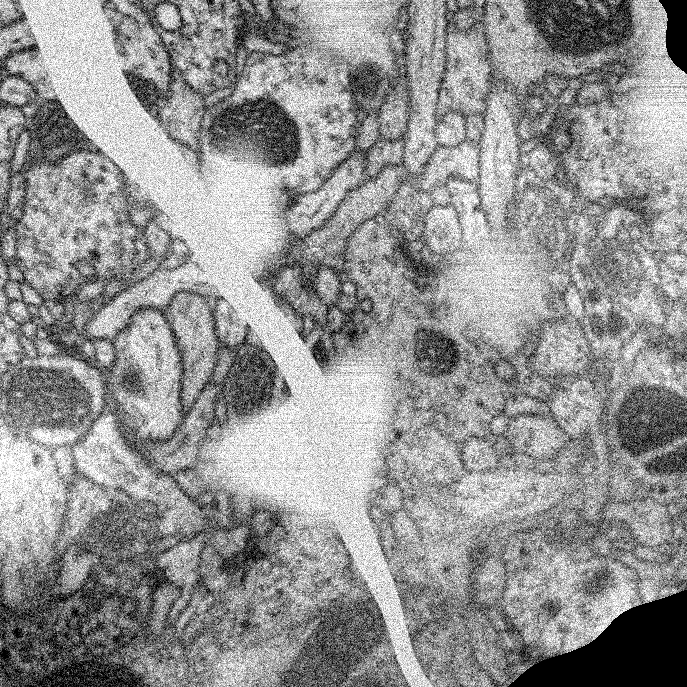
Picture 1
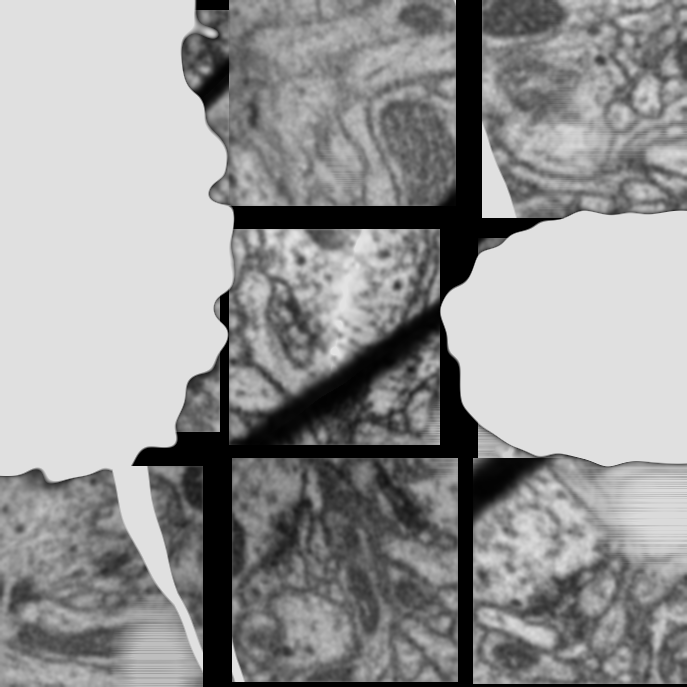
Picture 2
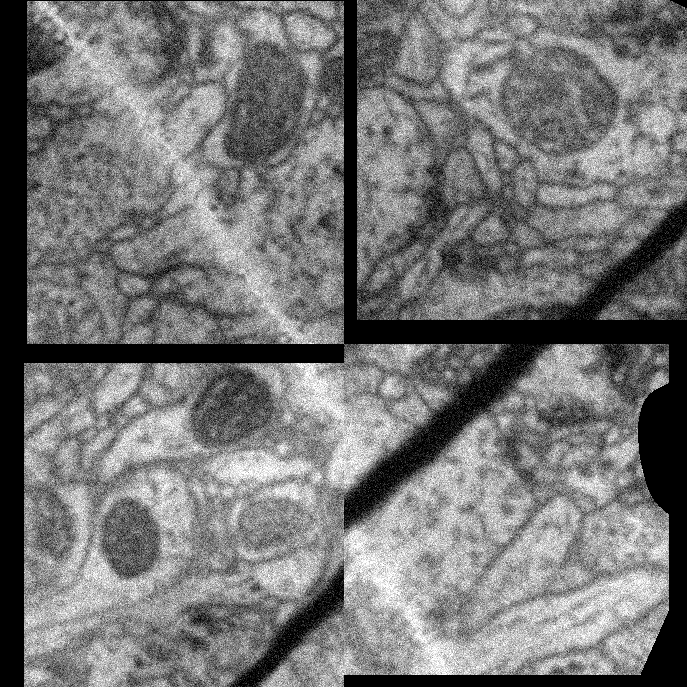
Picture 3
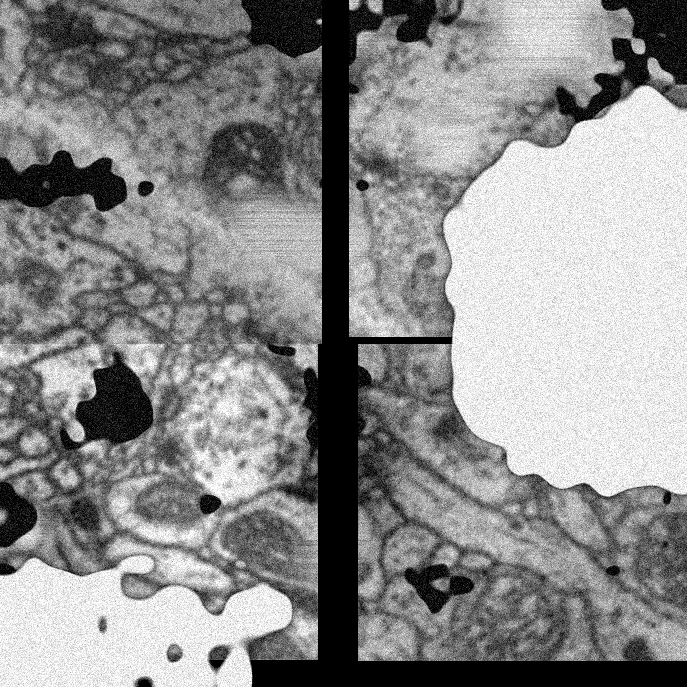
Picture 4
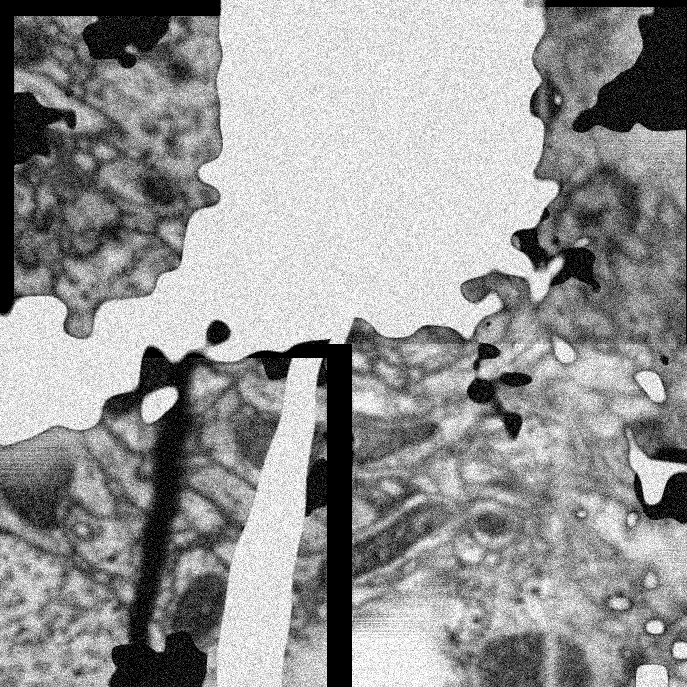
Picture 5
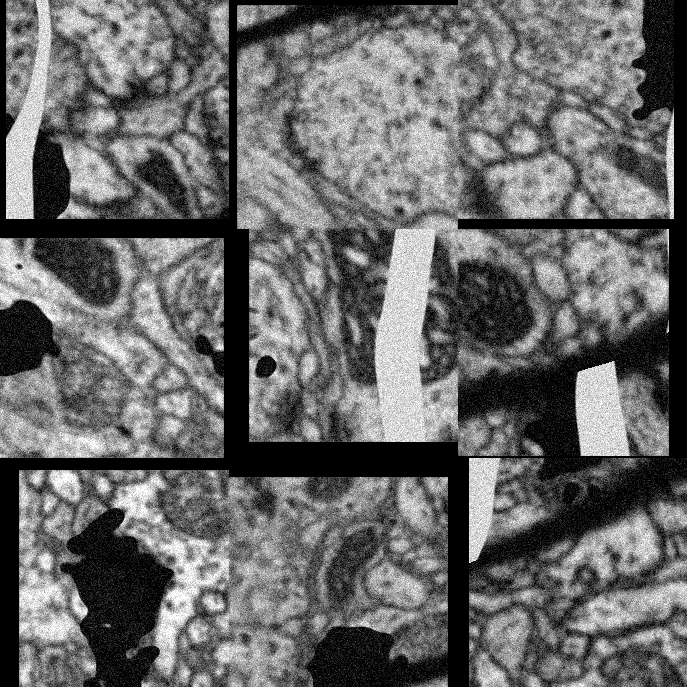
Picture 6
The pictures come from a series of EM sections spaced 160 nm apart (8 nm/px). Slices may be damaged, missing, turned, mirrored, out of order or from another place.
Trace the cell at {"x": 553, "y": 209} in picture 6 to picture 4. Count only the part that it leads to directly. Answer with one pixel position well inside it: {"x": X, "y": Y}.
{"x": 410, "y": 545}

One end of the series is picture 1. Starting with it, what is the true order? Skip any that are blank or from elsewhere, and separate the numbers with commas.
1, 5, 2, 3, 6, 4

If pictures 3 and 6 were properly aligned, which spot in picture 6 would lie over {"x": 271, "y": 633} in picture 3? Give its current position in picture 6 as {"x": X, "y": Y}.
{"x": 295, "y": 626}

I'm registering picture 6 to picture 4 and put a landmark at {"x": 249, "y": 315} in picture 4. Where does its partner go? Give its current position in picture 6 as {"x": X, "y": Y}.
{"x": 649, "y": 385}

